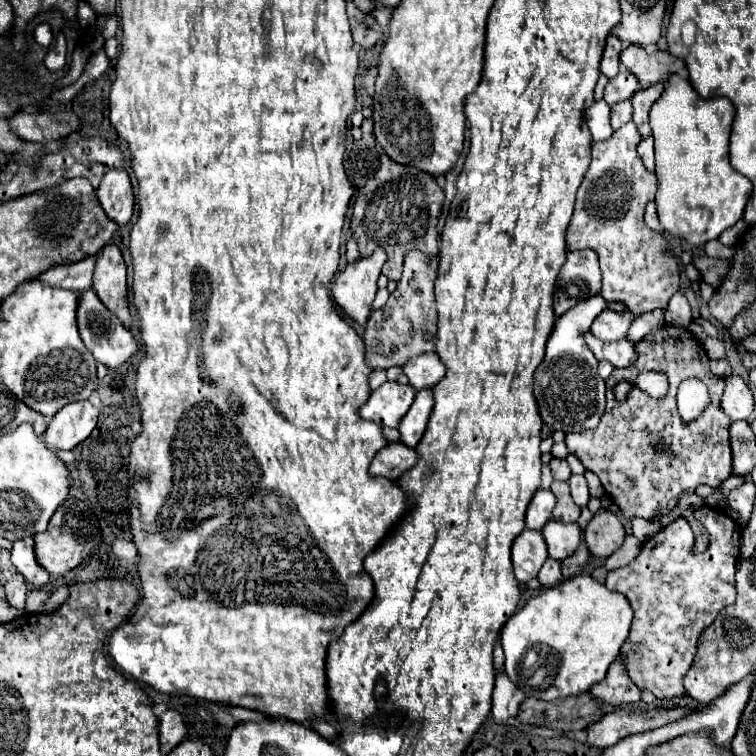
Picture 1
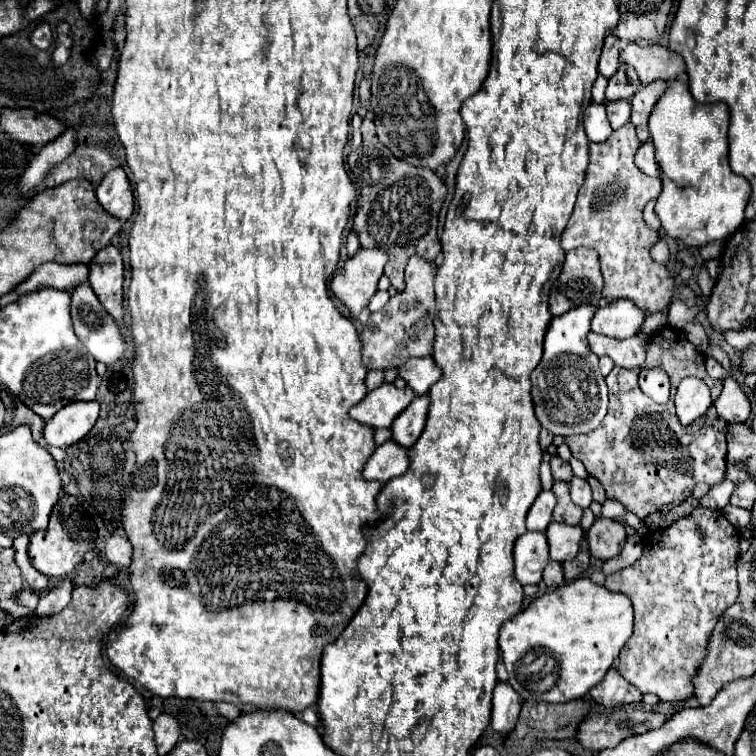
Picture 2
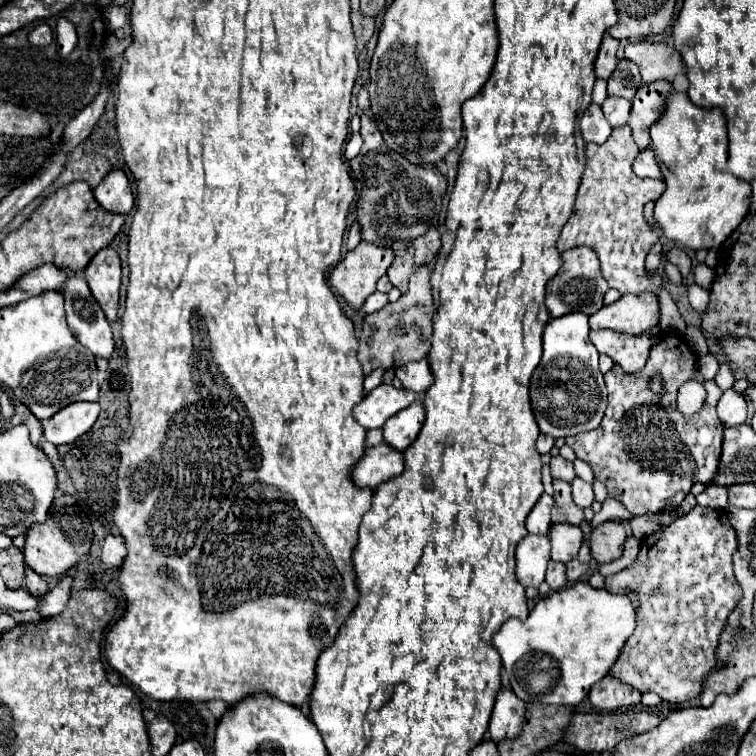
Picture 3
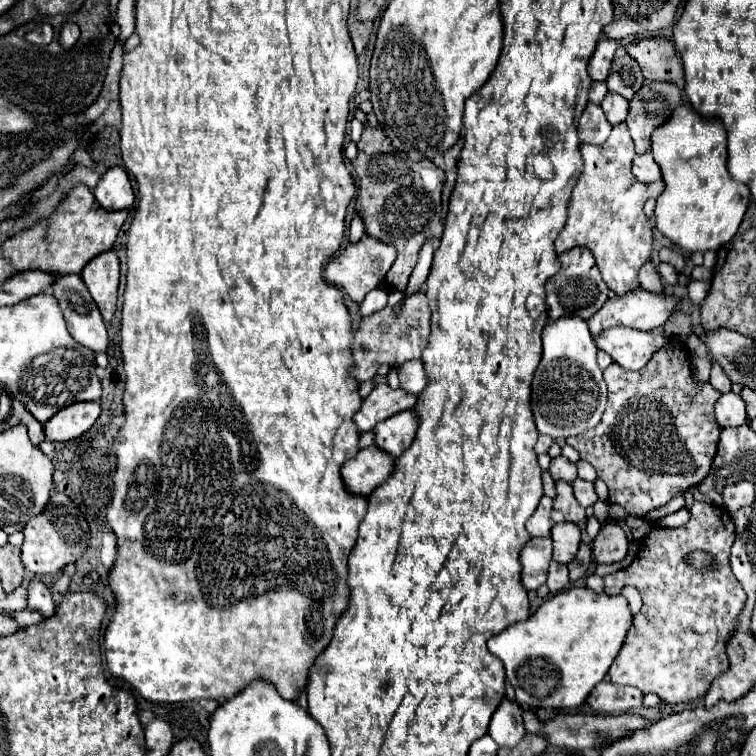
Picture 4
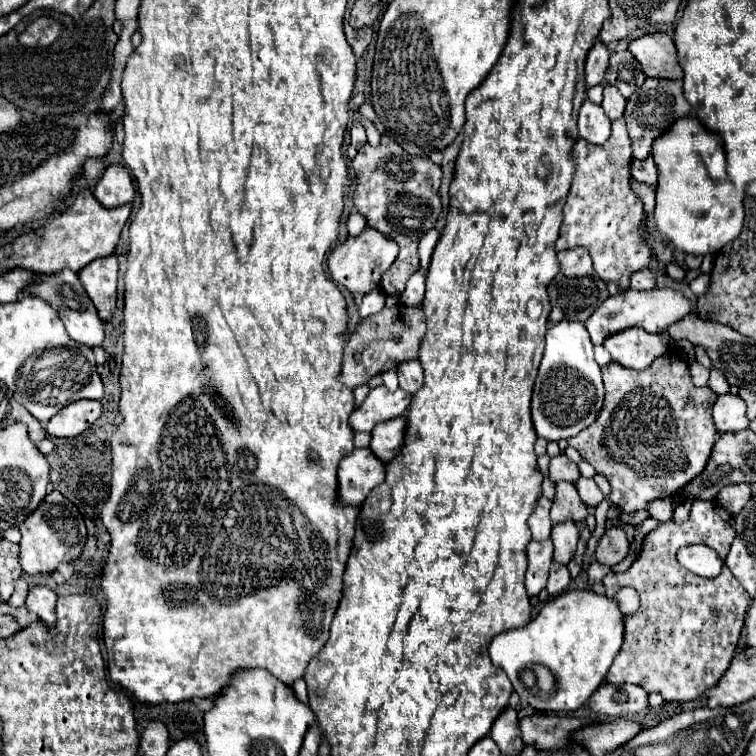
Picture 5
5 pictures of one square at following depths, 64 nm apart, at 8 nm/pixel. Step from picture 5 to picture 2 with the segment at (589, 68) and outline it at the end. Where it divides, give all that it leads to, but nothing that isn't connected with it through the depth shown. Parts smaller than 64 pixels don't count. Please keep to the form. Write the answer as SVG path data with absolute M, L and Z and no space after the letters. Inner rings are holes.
M614 34L606 36L604 48L602 48L602 56L600 56L600 66L598 72L606 78L614 76L616 70L620 66L620 46L618 46L618 38Z

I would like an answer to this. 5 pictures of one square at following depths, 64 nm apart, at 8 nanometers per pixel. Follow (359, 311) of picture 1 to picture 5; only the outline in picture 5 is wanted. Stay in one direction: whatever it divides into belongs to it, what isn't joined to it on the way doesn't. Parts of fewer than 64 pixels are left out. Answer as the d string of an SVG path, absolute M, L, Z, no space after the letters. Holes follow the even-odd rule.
M366 226L358 238L348 236L344 244L332 250L332 254L328 256L328 272L330 278L336 284L344 286L350 294L368 294L380 284L382 274L392 266L396 256L398 256L396 242L388 240L386 236L380 236L380 232Z

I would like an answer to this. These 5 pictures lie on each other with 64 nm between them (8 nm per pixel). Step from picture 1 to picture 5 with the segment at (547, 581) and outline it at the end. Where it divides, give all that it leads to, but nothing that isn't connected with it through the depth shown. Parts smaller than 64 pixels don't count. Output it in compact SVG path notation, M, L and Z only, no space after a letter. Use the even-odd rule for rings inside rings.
M554 562L554 564L550 566L550 578L548 578L548 586L546 586L548 594L550 594L552 598L558 596L558 594L562 594L562 592L568 588L570 580L572 580L572 578L570 578L568 568Z

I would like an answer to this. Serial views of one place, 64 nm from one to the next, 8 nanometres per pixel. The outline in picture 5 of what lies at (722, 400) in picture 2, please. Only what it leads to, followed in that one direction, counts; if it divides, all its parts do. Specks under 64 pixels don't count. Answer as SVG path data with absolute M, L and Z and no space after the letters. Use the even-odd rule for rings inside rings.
M736 394L718 396L714 402L714 408L712 408L712 418L714 418L714 424L720 434L744 430L750 424L746 418L746 404Z

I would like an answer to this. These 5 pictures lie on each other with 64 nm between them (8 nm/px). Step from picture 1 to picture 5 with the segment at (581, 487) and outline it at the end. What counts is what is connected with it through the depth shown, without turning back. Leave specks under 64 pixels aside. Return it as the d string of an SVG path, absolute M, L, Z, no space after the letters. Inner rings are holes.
M578 478L576 490L578 490L580 500L582 500L586 506L596 506L596 504L600 504L600 502L604 500L604 494L596 488L596 482L594 482L594 480Z

